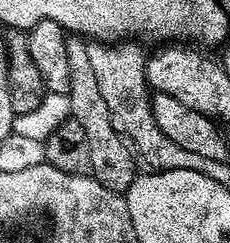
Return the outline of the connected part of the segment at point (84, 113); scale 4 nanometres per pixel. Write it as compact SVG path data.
M72 34L68 37L68 56L72 59L72 81L67 95L72 112L71 119L76 120L86 134L86 143L90 146L90 166L92 167L90 175L98 182L102 182L106 190L124 194L136 181L138 160L128 141L120 137L118 130L114 130L114 122L110 122L110 110L106 110L106 102L102 99L102 93L98 91L98 82L90 66L88 45L89 41L79 35Z

